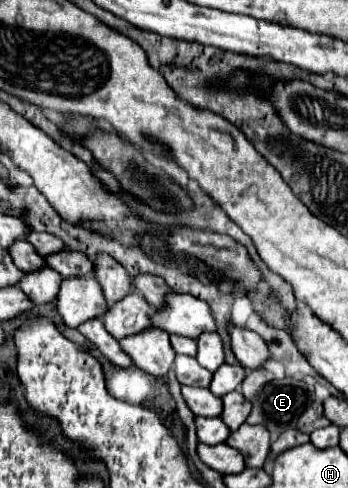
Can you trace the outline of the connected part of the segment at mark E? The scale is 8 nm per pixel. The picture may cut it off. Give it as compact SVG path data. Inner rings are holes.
M281 378L281 380L267 382L267 386L263 386L263 390L259 390L259 394L251 400L251 406L253 408L251 408L247 422L263 424L271 432L273 438L277 438L281 432L289 428L297 428L301 432L311 434L313 430L329 424L327 418L323 418L323 406L315 396L313 386L297 378Z

